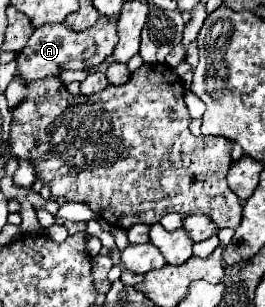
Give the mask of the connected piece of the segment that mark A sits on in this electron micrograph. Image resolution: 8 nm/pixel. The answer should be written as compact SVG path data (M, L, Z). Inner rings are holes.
M98 17L98 21L86 29L86 31L72 31L68 25L58 23L58 25L42 25L34 29L26 49L18 53L16 63L18 63L18 77L22 83L34 81L34 79L44 79L50 75L60 75L64 69L90 69L94 65L100 65L114 49L118 35L116 35L116 17Z

